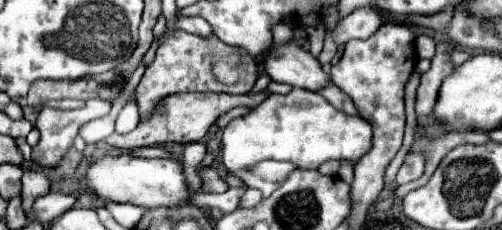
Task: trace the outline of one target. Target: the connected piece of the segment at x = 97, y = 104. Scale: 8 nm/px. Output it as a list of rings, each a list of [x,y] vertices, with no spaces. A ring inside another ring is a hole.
[[[90,99],[82,109],[76,111],[44,107],[36,121],[40,141],[36,147],[32,147],[32,161],[36,161],[38,165],[56,165],[62,159],[62,155],[70,149],[80,125],[104,117],[110,111],[110,107],[112,103],[104,99]]]

